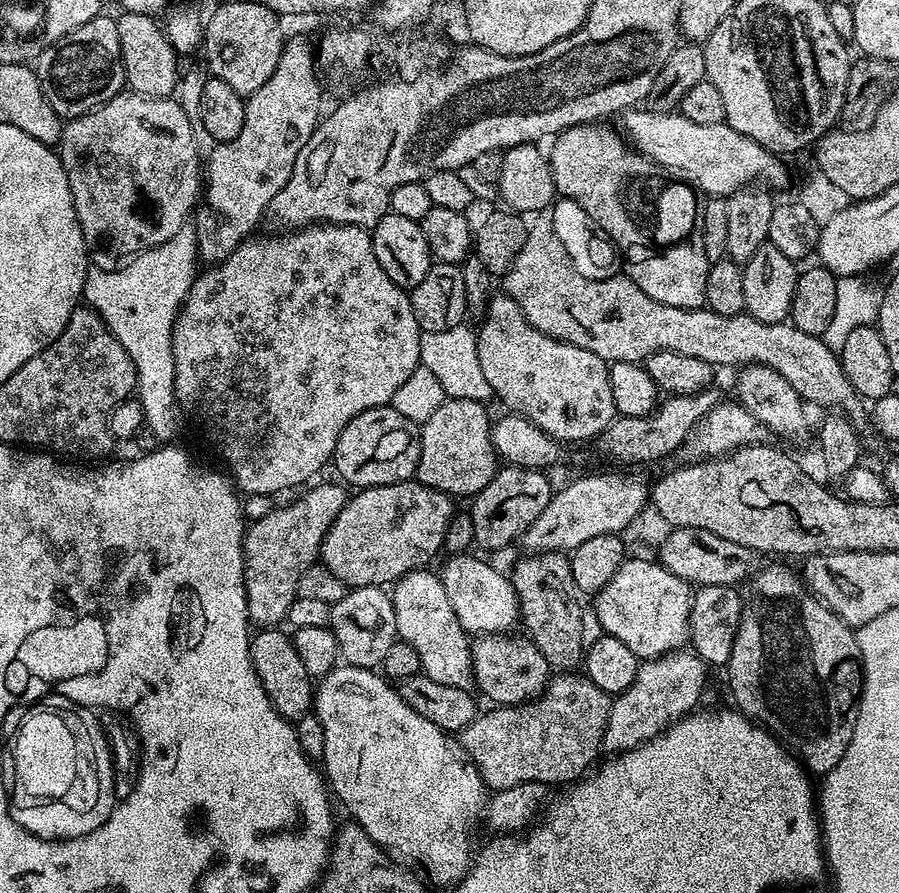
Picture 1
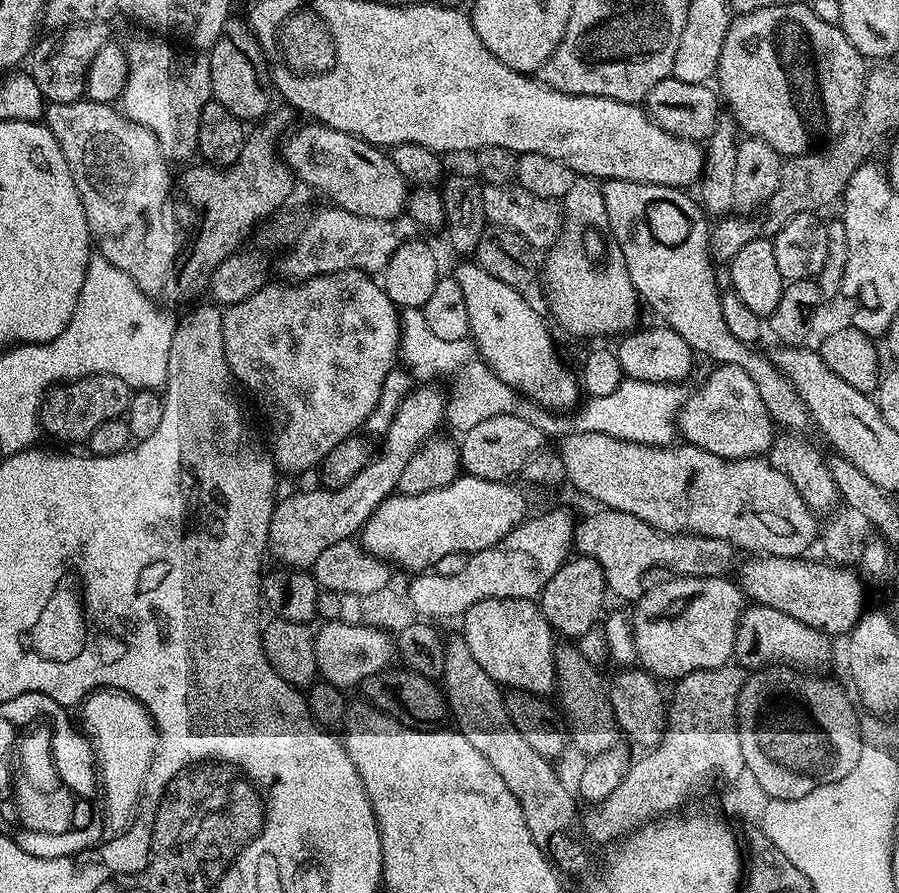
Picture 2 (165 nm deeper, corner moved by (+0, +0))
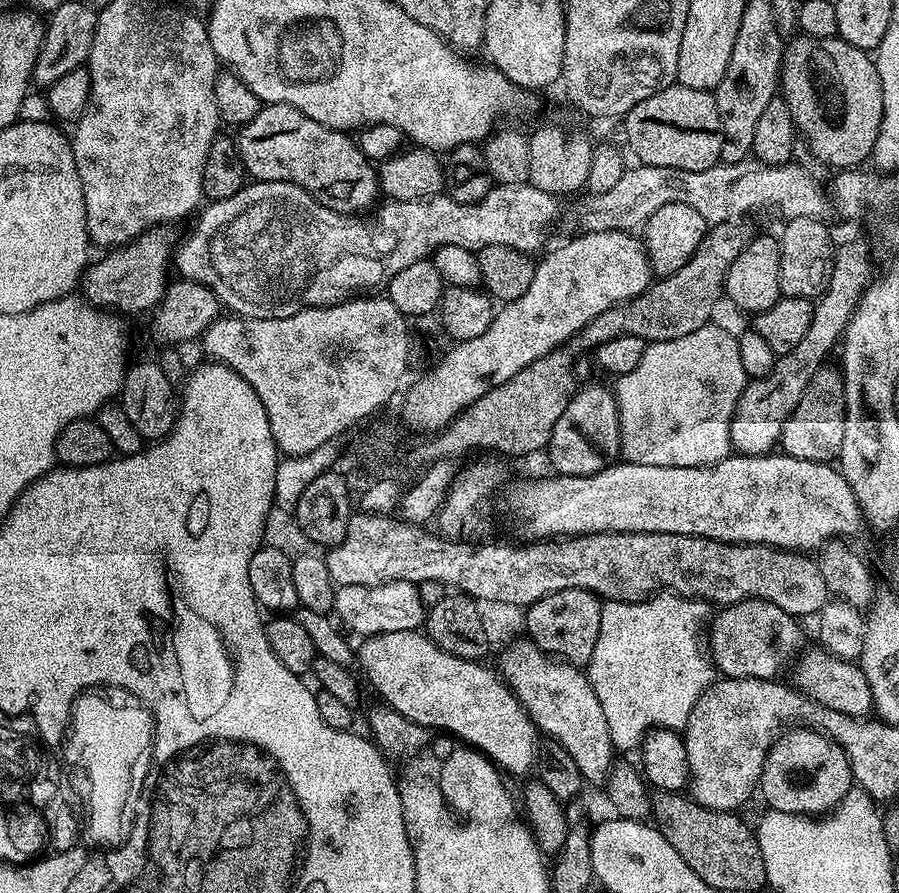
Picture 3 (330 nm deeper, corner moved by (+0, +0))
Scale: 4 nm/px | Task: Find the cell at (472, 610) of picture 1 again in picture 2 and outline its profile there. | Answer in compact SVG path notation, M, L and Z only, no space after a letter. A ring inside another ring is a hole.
M490 598L470 606L470 610L462 617L464 629L462 635L466 646L470 646L470 654L474 654L474 662L494 678L494 682L508 690L533 692L536 696L547 697L548 691L556 688L556 650L557 637L548 619L540 612L536 600L515 600L514 598Z

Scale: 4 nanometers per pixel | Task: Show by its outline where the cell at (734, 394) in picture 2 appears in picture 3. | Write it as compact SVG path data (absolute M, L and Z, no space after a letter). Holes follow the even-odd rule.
M848 240L836 248L830 282L826 291L815 301L810 318L810 330L806 330L802 342L798 342L794 350L783 353L777 359L769 376L757 380L749 379L738 398L738 406L730 422L732 447L737 453L745 456L766 456L779 445L786 418L790 418L794 406L798 406L810 378L827 361L824 359L831 354L832 347L835 344L837 347L841 343L856 304L873 276L874 256L870 251L869 241L867 244L864 240Z

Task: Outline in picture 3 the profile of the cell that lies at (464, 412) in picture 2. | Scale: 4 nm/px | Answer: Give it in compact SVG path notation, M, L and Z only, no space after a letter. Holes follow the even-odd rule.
M716 322L703 324L701 328L694 330L694 334L682 334L682 338L651 341L645 347L642 358L638 358L638 366L626 374L615 377L614 380L614 395L620 419L620 456L629 464L641 464L642 466L710 466L714 462L722 462L734 452L730 438L730 422L734 410L738 406L738 398L749 379L746 370L742 370L742 358L738 355L737 337L731 336L726 329L719 328Z

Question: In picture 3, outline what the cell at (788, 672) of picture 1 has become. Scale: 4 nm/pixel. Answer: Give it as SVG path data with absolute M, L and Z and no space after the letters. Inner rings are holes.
M792 726L781 731L770 746L762 766L758 792L761 797L764 795L767 807L773 812L828 814L853 787L850 762L842 746L825 736L823 731Z

